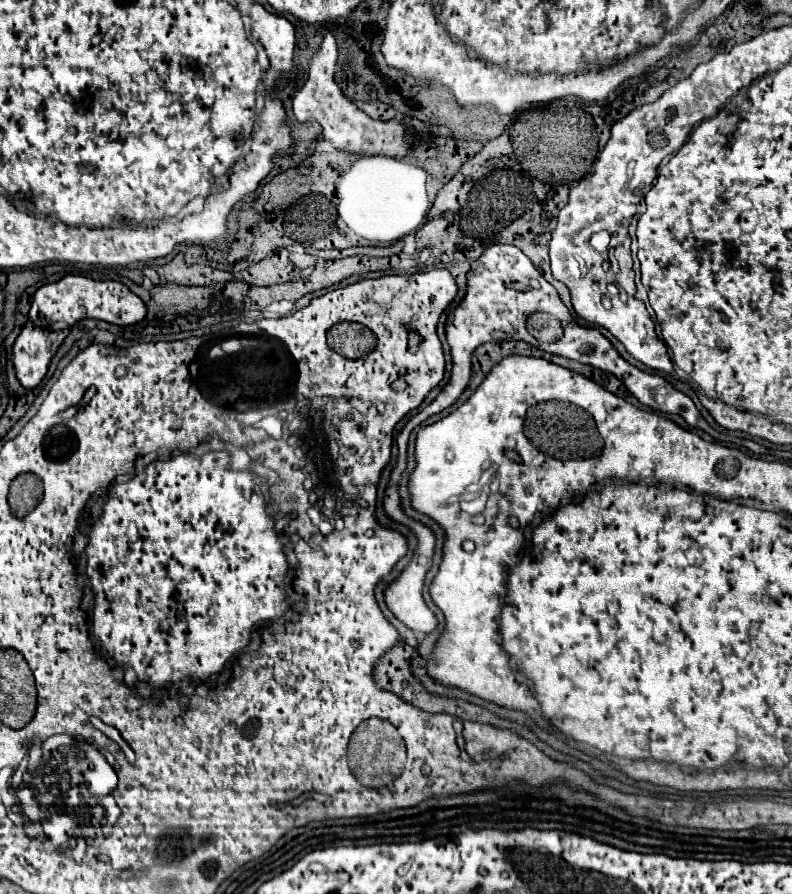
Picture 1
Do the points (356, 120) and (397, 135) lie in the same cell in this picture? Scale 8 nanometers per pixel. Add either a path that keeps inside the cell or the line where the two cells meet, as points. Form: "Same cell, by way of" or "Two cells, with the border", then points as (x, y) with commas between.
Same cell, by way of (379, 127)

